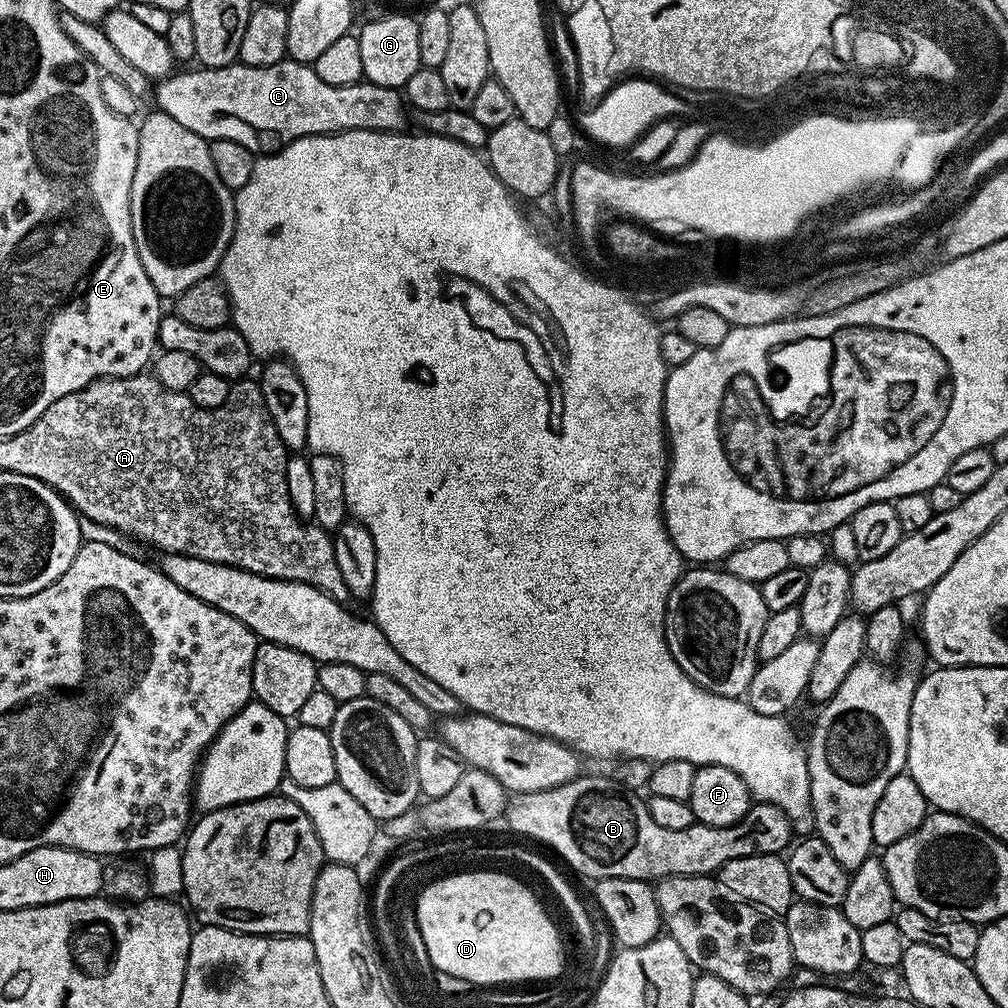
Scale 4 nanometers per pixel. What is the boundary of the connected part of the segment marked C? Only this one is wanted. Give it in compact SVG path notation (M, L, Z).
M285 58L270 66L249 64L227 64L225 68L196 66L193 72L175 71L164 77L154 88L154 101L159 111L170 114L174 122L194 130L203 140L229 140L246 146L246 150L257 154L271 154L300 140L304 136L330 136L333 132L350 130L374 130L375 132L399 132L404 125L406 101L397 89L361 82L350 86L330 86L318 78L315 67L299 64Z

